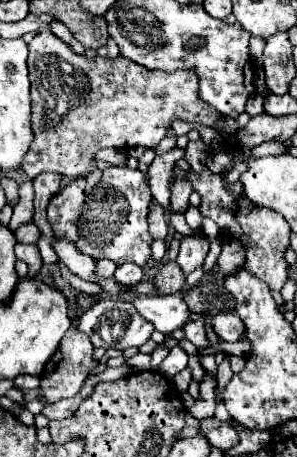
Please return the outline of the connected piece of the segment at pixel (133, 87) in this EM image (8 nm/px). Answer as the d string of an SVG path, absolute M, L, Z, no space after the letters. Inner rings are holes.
M44 29L34 35L34 39L28 43L30 55L28 55L28 69L30 69L30 93L32 93L32 133L34 141L24 155L24 161L20 169L34 179L36 175L44 171L58 173L68 179L76 179L84 173L88 173L88 167L96 155L98 149L114 147L114 149L130 149L136 145L142 147L158 147L158 143L164 139L166 129L170 127L172 119L184 119L190 123L200 125L222 125L220 115L202 103L198 99L198 81L196 75L190 71L150 71L146 67L140 67L138 63L132 63L128 57L118 55L116 59L108 57L96 57L86 59L84 55L78 55L72 51L68 43L58 39L52 31Z

